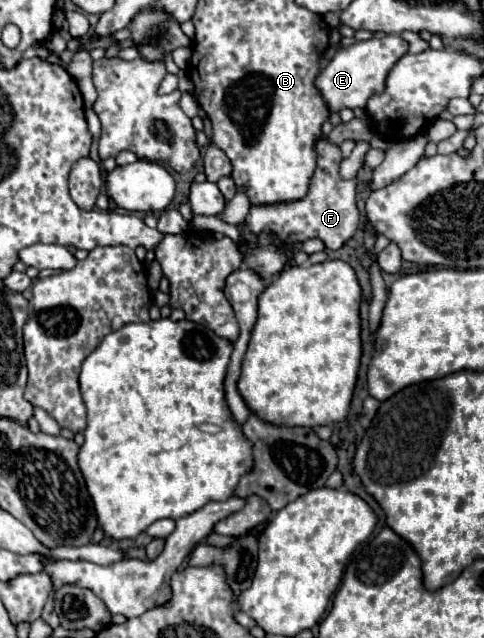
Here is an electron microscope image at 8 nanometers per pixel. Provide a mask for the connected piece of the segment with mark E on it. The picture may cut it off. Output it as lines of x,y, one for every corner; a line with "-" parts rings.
384,35
382,39
372,37
368,41
352,43
350,47
340,47
332,61
316,75
314,85
326,101
330,113
338,113
344,107
364,107
370,95
384,89
384,79
394,63
396,61
392,61
392,35

